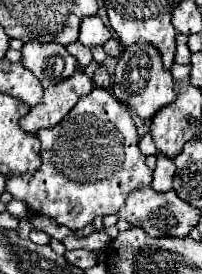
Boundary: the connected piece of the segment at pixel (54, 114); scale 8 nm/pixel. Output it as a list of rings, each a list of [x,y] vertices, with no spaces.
[[[78,68],[68,80],[44,90],[42,102],[30,108],[30,112],[20,120],[22,130],[36,134],[42,128],[56,126],[74,108],[78,98],[88,94],[92,88],[92,80]]]

